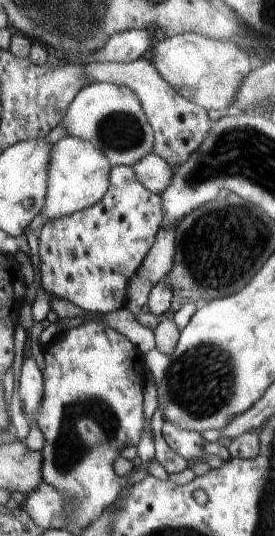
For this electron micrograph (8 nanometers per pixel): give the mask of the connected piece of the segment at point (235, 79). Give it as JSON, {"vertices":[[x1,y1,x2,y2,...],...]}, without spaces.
{"vertices":[[185,32,175,37,165,37,162,43,155,39,148,58,181,97,206,111,217,109,226,112,234,105,240,85,251,71,249,56,233,41,219,41]]}

